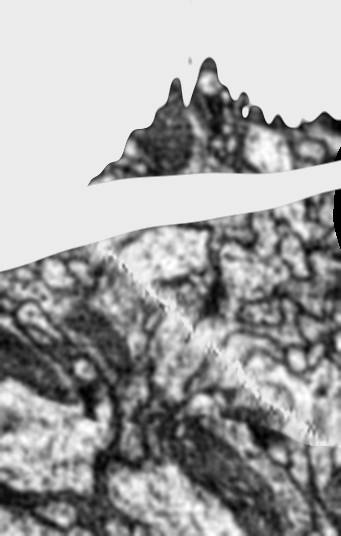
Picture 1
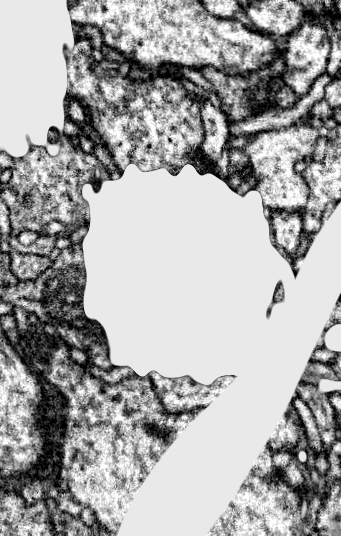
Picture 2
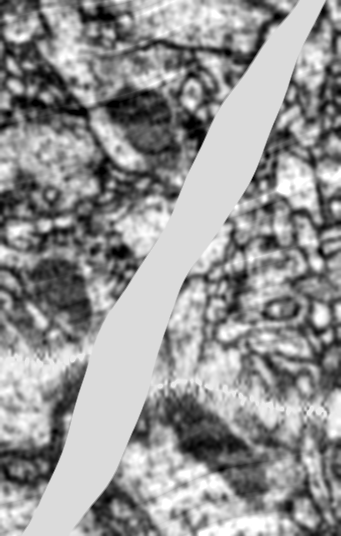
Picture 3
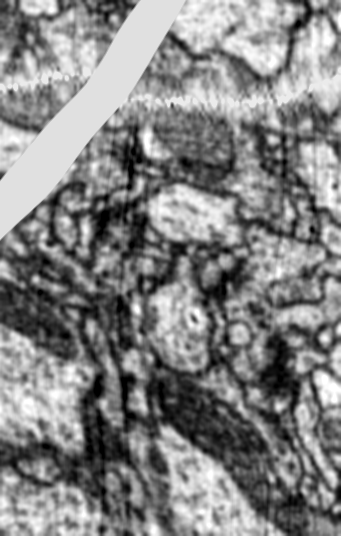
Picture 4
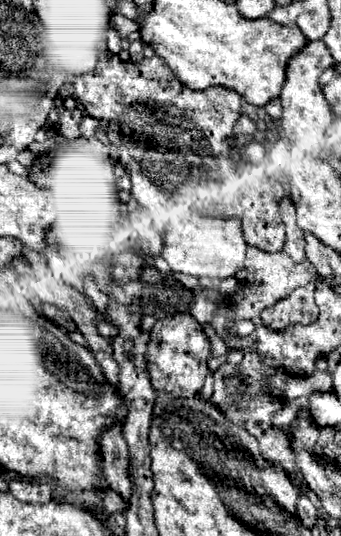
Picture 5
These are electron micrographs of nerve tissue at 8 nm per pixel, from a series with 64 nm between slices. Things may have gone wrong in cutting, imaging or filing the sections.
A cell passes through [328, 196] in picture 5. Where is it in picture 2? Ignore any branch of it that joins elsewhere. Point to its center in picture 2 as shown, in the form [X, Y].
[273, 155]

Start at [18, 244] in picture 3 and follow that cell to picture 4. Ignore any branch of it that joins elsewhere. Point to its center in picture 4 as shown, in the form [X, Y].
[66, 229]

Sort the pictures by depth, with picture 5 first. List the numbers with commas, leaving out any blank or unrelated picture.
5, 4, 1, 3, 2

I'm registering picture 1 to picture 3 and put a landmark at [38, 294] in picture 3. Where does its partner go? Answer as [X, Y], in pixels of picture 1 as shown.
[67, 326]

